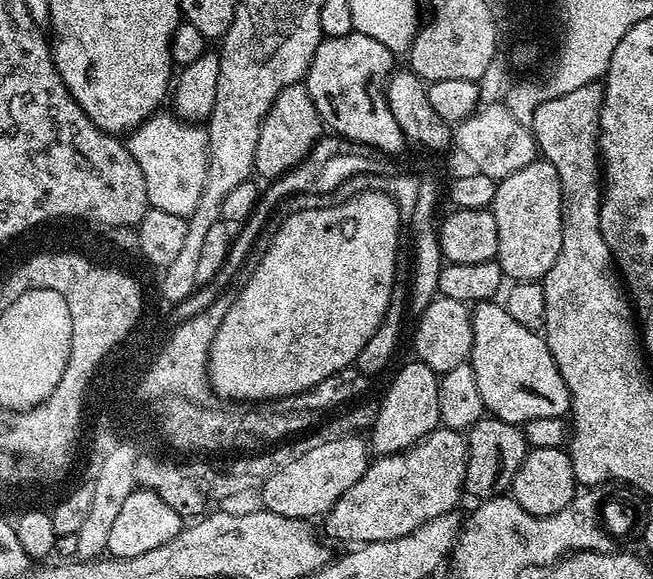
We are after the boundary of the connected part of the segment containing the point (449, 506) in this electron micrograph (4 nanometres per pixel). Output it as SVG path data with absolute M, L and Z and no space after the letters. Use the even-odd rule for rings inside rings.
M441 426L405 452L395 452L393 456L373 459L366 474L362 474L362 478L354 482L354 486L350 486L350 490L346 490L346 494L342 494L342 498L338 498L338 502L334 502L334 506L323 517L323 535L329 541L341 540L342 543L348 544L344 546L359 546L402 538L418 530L418 526L422 526L430 518L438 518L457 507L456 503L464 492L467 457L468 441L465 433Z

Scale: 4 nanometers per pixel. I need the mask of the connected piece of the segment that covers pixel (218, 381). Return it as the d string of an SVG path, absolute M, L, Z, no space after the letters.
M371 190L357 192L356 196L329 208L313 206L313 208L304 208L301 212L292 212L284 221L279 221L267 254L262 258L262 262L258 262L258 266L245 288L238 292L237 300L227 311L222 326L218 328L213 344L209 348L206 380L211 391L224 402L280 400L284 396L293 396L299 392L310 390L310 386L318 386L318 382L326 382L326 378L330 378L330 374L338 374L344 368L353 367L362 346L366 346L366 342L370 342L374 330L378 330L378 326L384 321L384 316L393 307L391 294L398 281L396 251L400 248L400 223L402 223L402 217L398 206L389 198L388 194Z

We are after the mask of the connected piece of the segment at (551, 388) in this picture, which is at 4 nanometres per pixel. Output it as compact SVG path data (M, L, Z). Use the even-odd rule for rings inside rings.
M500 302L475 305L472 308L472 329L474 342L470 363L474 370L474 382L478 382L478 394L482 394L485 409L495 419L523 426L534 418L554 418L564 416L569 411L572 399L568 387L566 382L562 382L562 374L558 374L558 366L539 331L514 322Z

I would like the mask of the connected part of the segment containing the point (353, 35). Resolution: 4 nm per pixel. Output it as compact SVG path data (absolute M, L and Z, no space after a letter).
M355 30L342 38L321 39L308 67L306 87L323 127L383 154L406 148L404 131L384 97L384 85L394 71L392 60L394 53L382 46L382 42Z

